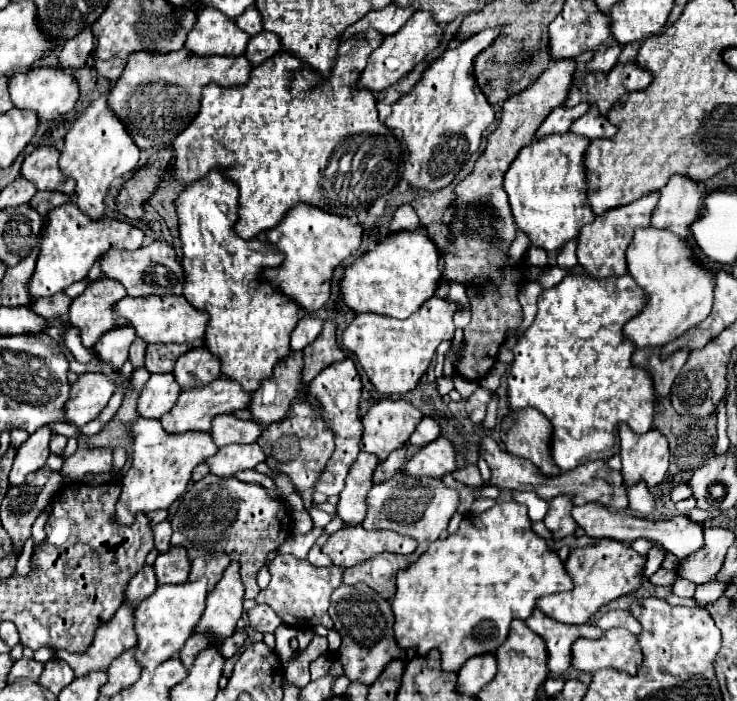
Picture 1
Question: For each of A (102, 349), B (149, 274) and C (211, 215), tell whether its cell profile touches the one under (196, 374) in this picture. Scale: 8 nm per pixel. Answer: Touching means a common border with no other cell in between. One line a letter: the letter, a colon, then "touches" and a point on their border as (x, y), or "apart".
A: apart
B: apart
C: touches (217, 356)

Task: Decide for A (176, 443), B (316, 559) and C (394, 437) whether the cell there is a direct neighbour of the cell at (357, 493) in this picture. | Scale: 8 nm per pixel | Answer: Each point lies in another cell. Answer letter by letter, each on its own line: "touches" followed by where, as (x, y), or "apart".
A: apart
B: apart
C: touches (372, 453)

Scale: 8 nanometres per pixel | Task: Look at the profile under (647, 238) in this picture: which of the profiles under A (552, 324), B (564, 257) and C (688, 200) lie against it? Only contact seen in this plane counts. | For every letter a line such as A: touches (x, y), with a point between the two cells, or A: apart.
A: touches (639, 313)
B: apart
C: touches (669, 230)

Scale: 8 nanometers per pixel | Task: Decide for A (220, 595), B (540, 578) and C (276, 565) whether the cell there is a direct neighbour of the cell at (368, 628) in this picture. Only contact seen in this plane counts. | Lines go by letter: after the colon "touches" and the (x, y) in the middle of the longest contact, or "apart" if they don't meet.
A: apart
B: touches (394, 634)
C: touches (330, 603)

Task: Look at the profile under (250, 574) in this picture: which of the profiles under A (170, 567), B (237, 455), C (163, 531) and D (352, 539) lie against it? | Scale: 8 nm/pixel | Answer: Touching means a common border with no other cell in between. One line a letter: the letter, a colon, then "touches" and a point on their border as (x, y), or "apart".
A: touches (186, 548)
B: touches (221, 475)
C: touches (171, 530)
D: apart

